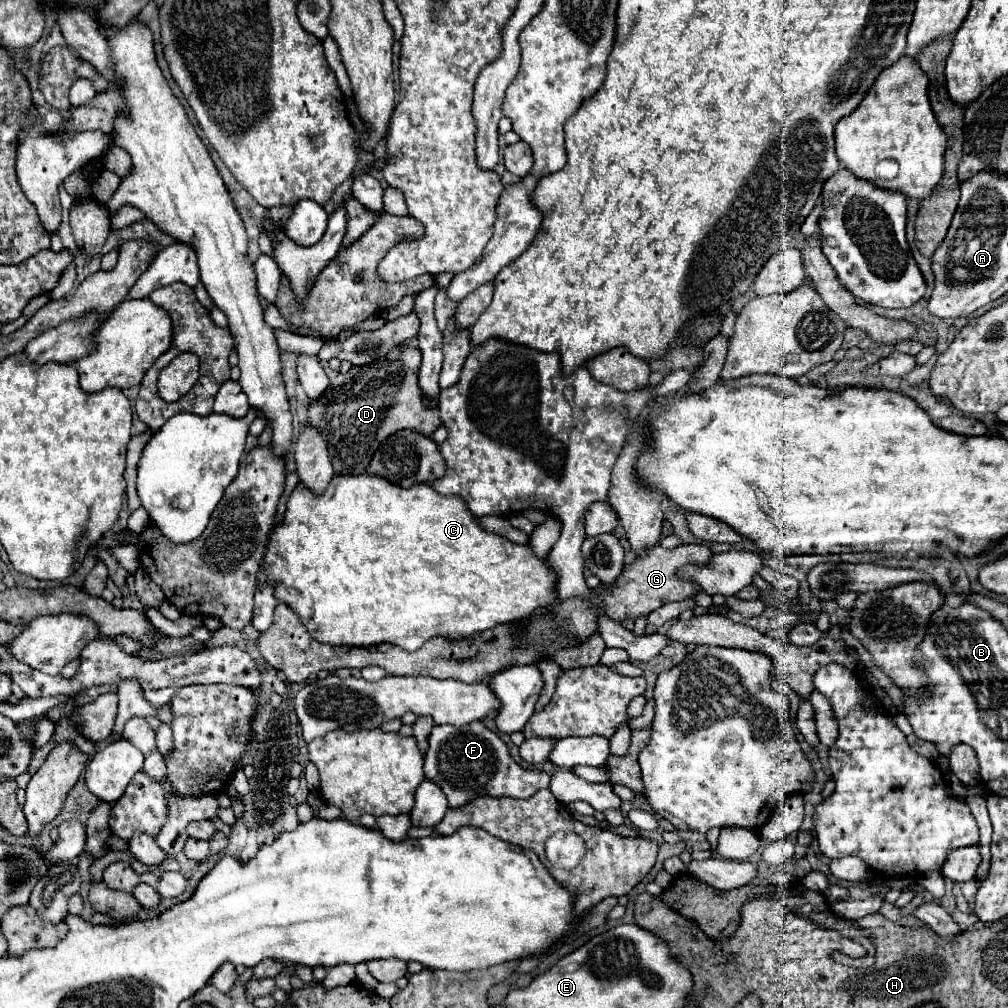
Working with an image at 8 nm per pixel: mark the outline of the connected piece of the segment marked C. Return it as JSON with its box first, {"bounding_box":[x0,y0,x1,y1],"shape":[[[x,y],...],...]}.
{"bounding_box":[262,474,554,650],"shape":[[[336,474],[324,494],[316,494],[304,484],[298,484],[288,496],[284,520],[272,526],[268,546],[264,552],[262,570],[266,574],[266,580],[274,586],[276,600],[288,604],[298,614],[298,618],[304,622],[306,630],[314,640],[330,646],[376,646],[388,642],[392,646],[400,646],[402,650],[418,650],[432,636],[440,634],[452,640],[472,636],[474,632],[484,632],[498,624],[522,620],[530,616],[536,608],[554,602],[554,574],[546,568],[546,562],[538,560],[528,546],[514,544],[504,536],[480,528],[474,522],[472,512],[460,498],[446,498],[438,494],[430,484],[414,484],[412,488],[406,490],[400,488],[398,484],[390,484],[388,480],[372,474]]]}

